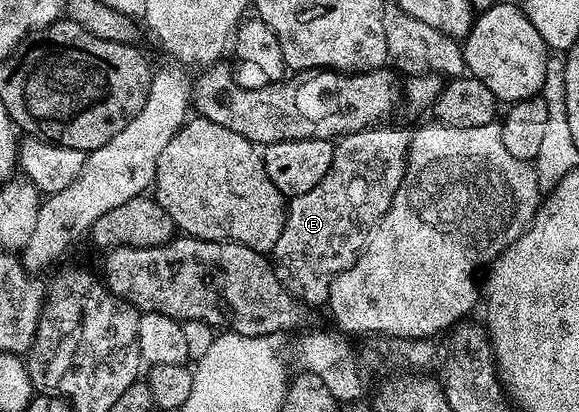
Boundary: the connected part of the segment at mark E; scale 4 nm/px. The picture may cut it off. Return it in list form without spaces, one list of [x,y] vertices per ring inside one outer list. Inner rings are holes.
[[[384,123],[377,128],[363,129],[354,135],[339,138],[335,142],[334,159],[330,171],[326,171],[326,179],[322,179],[318,187],[306,191],[306,195],[298,195],[287,202],[284,227],[282,235],[278,235],[274,261],[277,266],[284,265],[284,285],[305,306],[323,306],[327,302],[334,279],[356,264],[402,183],[408,169],[408,148],[412,143],[413,130],[391,129],[390,126]]]

